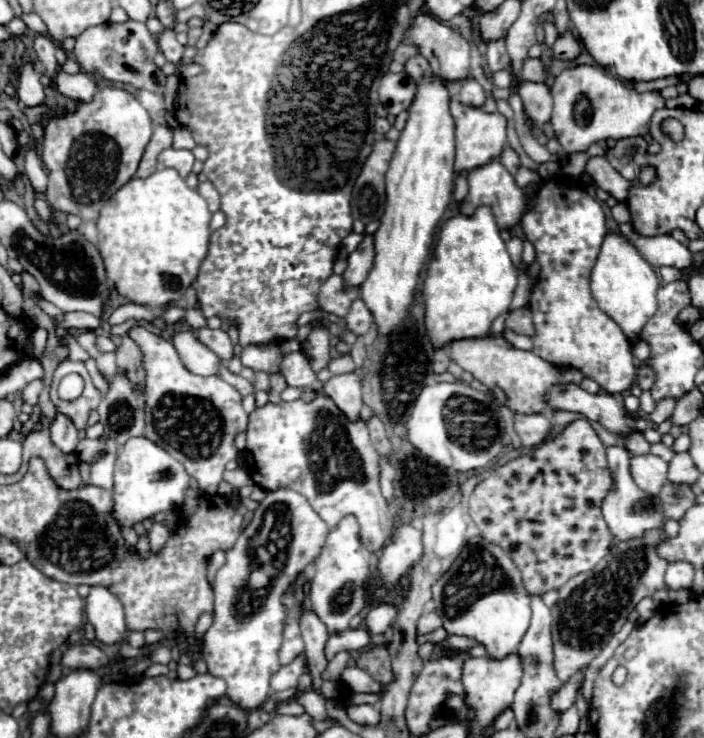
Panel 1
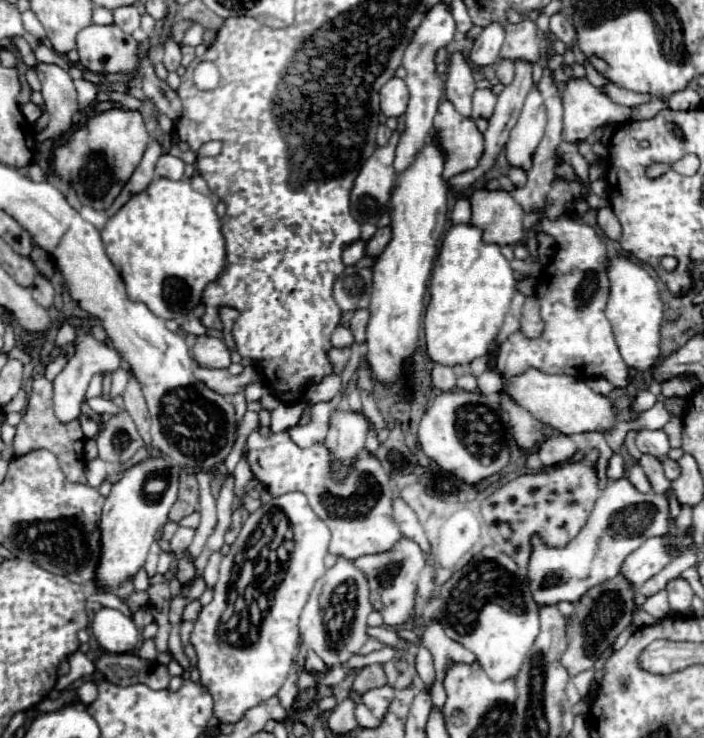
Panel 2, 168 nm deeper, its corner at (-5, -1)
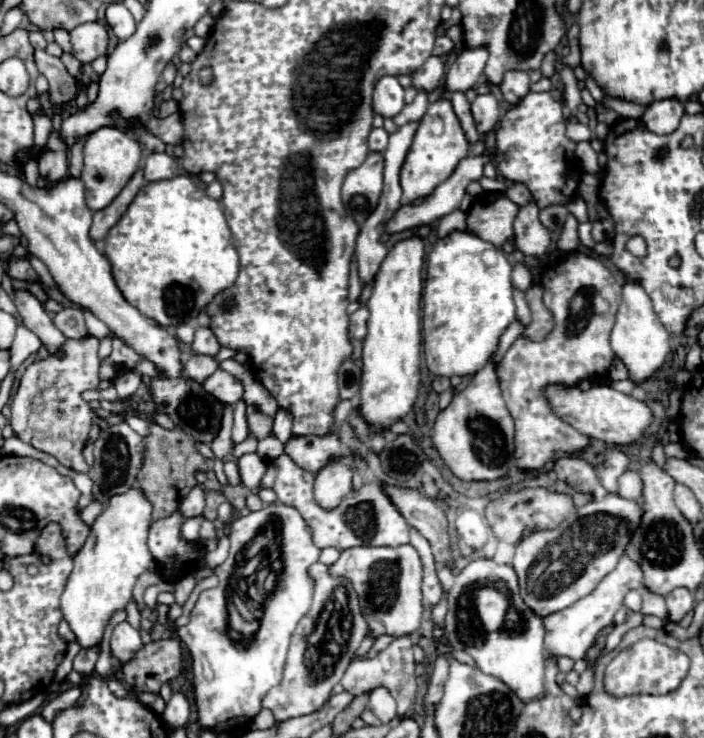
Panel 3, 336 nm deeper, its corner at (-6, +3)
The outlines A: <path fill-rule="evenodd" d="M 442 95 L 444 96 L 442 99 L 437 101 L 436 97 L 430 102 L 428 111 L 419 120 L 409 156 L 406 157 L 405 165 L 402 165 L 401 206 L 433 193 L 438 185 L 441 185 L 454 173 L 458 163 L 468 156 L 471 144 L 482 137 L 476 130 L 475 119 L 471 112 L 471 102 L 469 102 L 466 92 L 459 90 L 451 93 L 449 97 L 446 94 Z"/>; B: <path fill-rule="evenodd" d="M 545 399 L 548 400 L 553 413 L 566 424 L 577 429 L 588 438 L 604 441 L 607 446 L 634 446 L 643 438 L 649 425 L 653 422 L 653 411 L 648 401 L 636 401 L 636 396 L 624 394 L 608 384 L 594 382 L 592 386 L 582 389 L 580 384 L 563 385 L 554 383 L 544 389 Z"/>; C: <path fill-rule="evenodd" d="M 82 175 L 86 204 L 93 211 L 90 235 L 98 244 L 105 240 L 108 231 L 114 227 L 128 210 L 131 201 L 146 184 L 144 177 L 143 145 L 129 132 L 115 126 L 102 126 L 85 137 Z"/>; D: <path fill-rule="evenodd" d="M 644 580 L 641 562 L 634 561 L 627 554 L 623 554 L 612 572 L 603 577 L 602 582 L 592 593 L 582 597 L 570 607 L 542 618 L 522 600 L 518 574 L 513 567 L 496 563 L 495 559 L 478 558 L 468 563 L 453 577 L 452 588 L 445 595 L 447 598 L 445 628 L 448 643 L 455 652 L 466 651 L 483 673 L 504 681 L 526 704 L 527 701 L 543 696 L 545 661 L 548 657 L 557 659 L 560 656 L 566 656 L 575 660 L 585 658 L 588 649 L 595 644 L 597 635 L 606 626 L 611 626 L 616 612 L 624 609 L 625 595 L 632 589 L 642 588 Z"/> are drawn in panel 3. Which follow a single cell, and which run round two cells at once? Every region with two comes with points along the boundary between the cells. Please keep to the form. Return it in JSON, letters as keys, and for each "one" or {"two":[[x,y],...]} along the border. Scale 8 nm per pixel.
{"A":{"two":[[449,97],[453,112],[470,144]]},"B":"one","C":{"two":[[141,167],[130,177],[108,204],[93,212]]},"D":{"two":[[543,618],[543,646],[549,655]]}}

